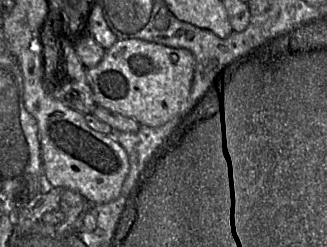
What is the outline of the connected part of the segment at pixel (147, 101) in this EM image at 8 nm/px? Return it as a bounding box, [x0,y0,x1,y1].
[87,39,195,127]

